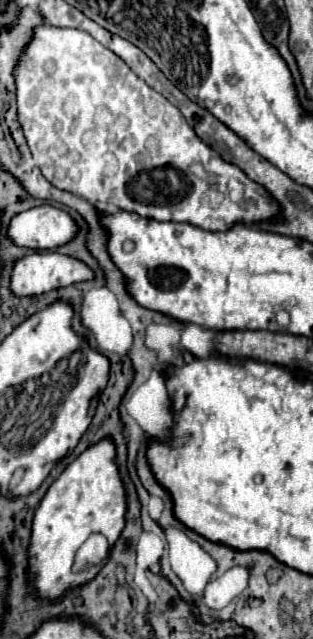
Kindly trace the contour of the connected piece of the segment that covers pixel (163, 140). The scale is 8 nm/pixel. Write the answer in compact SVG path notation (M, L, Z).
M42 24L34 30L34 40L30 42L30 46L26 48L22 62L16 70L16 98L18 98L18 118L20 124L24 128L24 136L28 140L28 146L32 150L32 156L36 158L44 178L56 186L62 188L78 198L84 198L92 204L114 204L124 212L134 212L142 218L152 218L158 222L186 222L204 230L228 230L234 224L260 224L260 222L272 222L272 218L276 218L276 210L280 210L280 206L276 206L276 202L272 202L268 198L268 192L264 190L264 186L260 186L258 182L252 182L236 164L224 162L224 158L220 158L220 154L216 154L216 150L212 150L212 146L208 146L206 142L202 142L196 132L188 126L186 118L180 114L180 110L176 106L172 106L162 94L158 94L156 90L152 90L144 80L140 80L114 52L110 52L108 48L104 48L100 42L96 42L90 34L82 32L82 30L70 30L70 28L56 28L50 24Z

